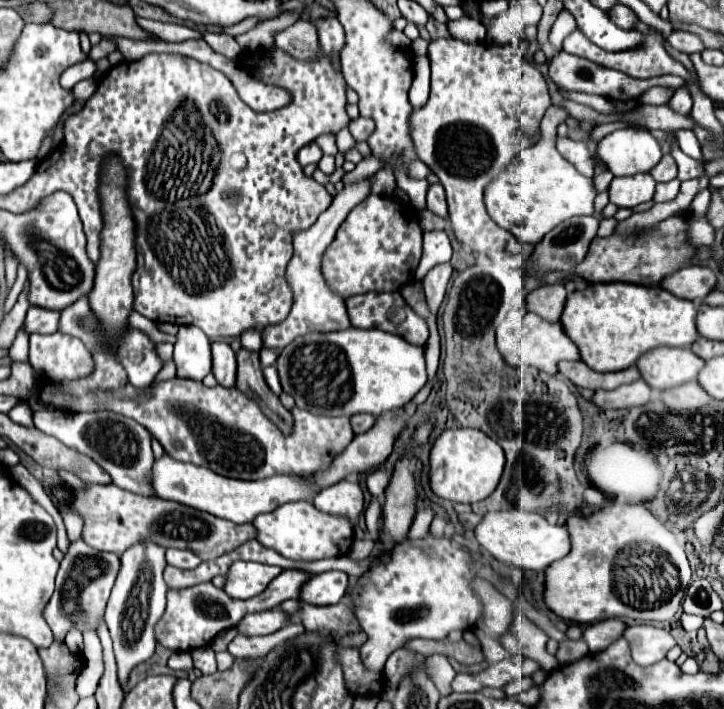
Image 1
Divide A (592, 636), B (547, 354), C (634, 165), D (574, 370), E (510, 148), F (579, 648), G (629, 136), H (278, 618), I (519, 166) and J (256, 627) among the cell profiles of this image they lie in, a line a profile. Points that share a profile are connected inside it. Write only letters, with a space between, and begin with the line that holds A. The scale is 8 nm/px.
A
B
C G
D
E
F
H J
I

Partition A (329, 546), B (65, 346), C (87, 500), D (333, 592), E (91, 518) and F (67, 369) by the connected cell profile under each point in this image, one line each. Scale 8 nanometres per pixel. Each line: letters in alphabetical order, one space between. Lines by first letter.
A
B F
C E
D

